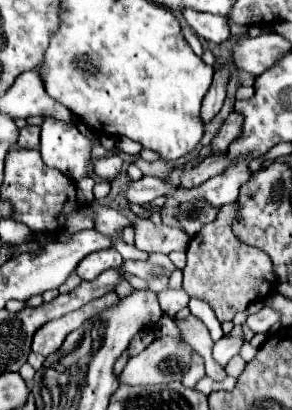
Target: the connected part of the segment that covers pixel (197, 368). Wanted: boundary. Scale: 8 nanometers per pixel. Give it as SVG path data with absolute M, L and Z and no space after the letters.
M194 354L194 362L192 362L188 374L182 378L182 384L188 386L188 388L194 388L194 384L196 384L202 376L204 376L204 360L202 360L198 354Z

